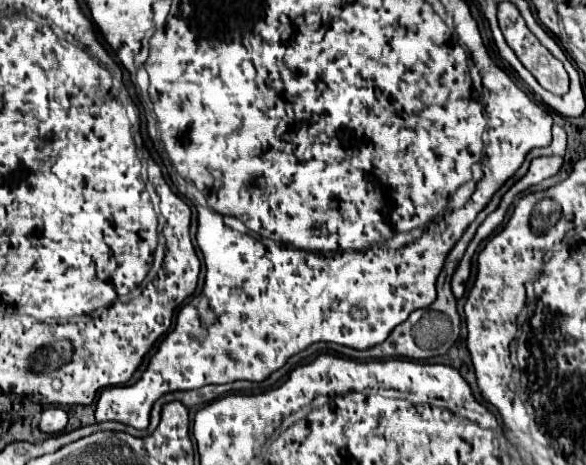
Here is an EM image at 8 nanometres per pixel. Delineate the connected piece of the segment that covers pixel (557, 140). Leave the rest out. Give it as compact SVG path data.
M553 125L553 141L549 147L537 147L533 151L529 151L529 155L525 157L525 161L529 163L535 157L541 155L565 155L565 147L567 147L567 135L559 125Z

